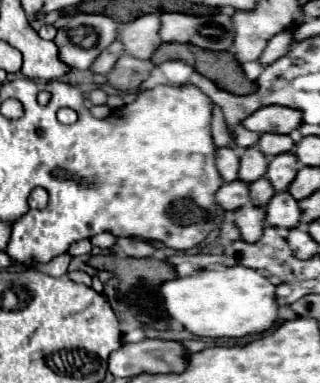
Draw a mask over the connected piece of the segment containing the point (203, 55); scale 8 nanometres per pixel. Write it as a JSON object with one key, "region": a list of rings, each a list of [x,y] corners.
{"region":[[[168,42],[158,46],[158,50],[152,54],[154,64],[162,64],[166,60],[184,60],[188,64],[194,64],[194,68],[216,82],[220,88],[232,92],[232,94],[252,94],[256,92],[256,82],[250,82],[246,74],[242,72],[238,60],[230,52],[214,52],[204,50],[194,44],[180,44],[180,42]]]}

